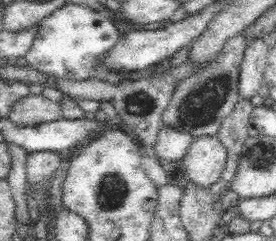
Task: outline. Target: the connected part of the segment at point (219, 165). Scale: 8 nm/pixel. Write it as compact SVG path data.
M218 135L195 138L182 160L183 179L193 185L212 187L227 169L228 152Z

